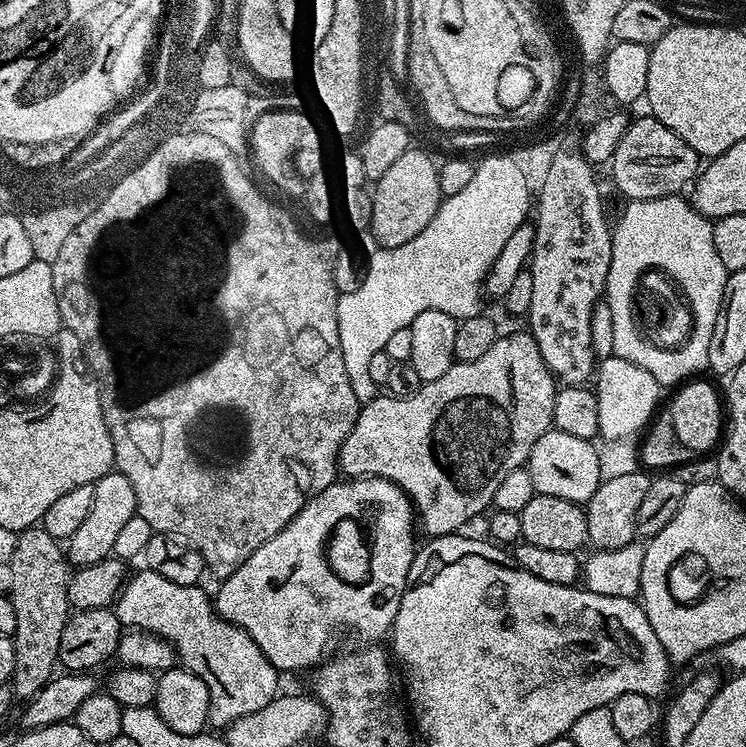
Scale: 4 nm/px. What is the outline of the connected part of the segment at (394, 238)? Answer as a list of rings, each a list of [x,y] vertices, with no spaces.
[[[416,146],[409,147],[406,154],[402,154],[402,158],[398,158],[398,162],[394,162],[394,166],[390,166],[390,170],[386,170],[375,181],[374,196],[374,212],[370,232],[376,235],[376,244],[381,248],[393,248],[394,246],[402,246],[406,242],[410,242],[410,238],[418,238],[418,234],[422,234],[422,230],[426,230],[426,226],[430,222],[430,218],[434,218],[434,214],[440,208],[440,169],[437,161],[432,161],[422,149]]]

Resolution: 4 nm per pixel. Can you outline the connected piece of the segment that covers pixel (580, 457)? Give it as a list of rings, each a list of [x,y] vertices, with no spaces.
[[[549,430],[542,434],[542,438],[534,442],[534,450],[530,450],[526,467],[539,495],[566,498],[566,502],[581,506],[587,505],[601,482],[597,445],[592,440],[574,438],[574,434],[565,432]]]

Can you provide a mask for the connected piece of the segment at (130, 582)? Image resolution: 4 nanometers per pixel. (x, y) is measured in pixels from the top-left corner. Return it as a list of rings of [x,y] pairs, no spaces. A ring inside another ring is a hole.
[[[147,570],[134,571],[127,577],[120,589],[114,603],[114,611],[121,625],[132,630],[148,632],[160,640],[166,641],[174,649],[179,663],[187,668],[189,672],[198,674],[202,682],[206,682],[206,690],[210,690],[210,714],[208,715],[209,725],[216,730],[227,729],[228,725],[234,723],[238,718],[246,714],[254,714],[254,710],[262,710],[278,695],[281,677],[276,668],[258,650],[258,642],[250,638],[246,630],[242,630],[231,620],[224,620],[217,613],[213,601],[203,592],[203,587],[191,584],[190,586],[178,586],[178,582],[170,582],[162,578],[162,574],[154,574]]]

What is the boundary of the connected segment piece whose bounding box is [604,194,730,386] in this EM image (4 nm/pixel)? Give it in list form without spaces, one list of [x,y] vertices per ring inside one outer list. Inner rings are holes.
[[[683,195],[629,200],[623,206],[624,213],[612,228],[610,270],[604,287],[608,316],[612,319],[611,351],[642,366],[657,379],[659,385],[676,386],[707,369],[710,334],[714,334],[714,322],[724,301],[730,273],[714,251],[713,221],[693,208]],[[644,264],[664,264],[664,268],[676,268],[676,276],[684,280],[684,288],[688,288],[688,296],[692,296],[692,304],[696,304],[696,336],[692,336],[692,344],[688,344],[684,352],[656,352],[656,348],[640,344],[640,336],[632,332],[632,320],[628,320],[628,288],[632,288],[632,280],[636,280],[636,268],[644,268]]]

